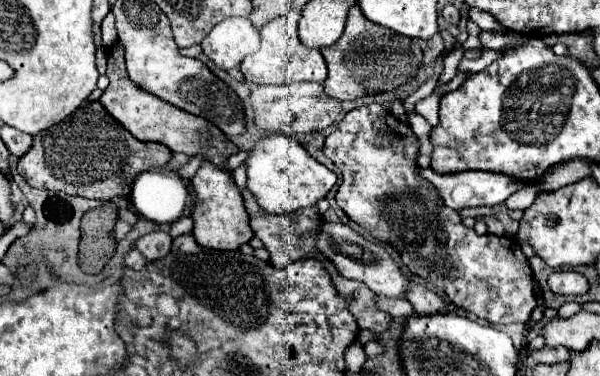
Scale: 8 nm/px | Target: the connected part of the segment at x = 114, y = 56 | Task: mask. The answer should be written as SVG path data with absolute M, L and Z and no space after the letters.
M117 42L113 48L107 50L109 54L109 62L107 62L107 78L109 78L109 88L103 92L103 96L99 98L99 102L107 108L107 112L119 120L137 140L145 140L145 142L161 142L165 144L171 152L183 152L187 156L199 154L205 160L209 160L211 164L215 164L221 170L227 170L227 158L235 152L239 152L239 148L209 120L201 118L201 116L193 116L141 88L137 88L129 76L127 76L127 68L125 68L125 56L123 56L123 48Z

